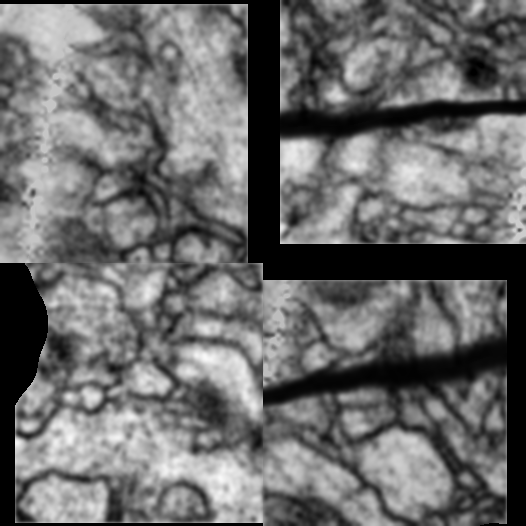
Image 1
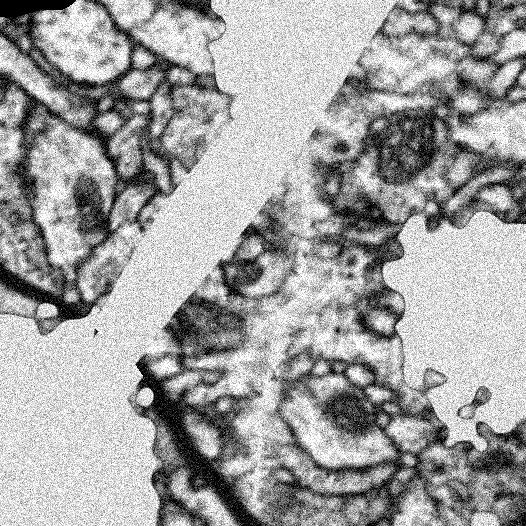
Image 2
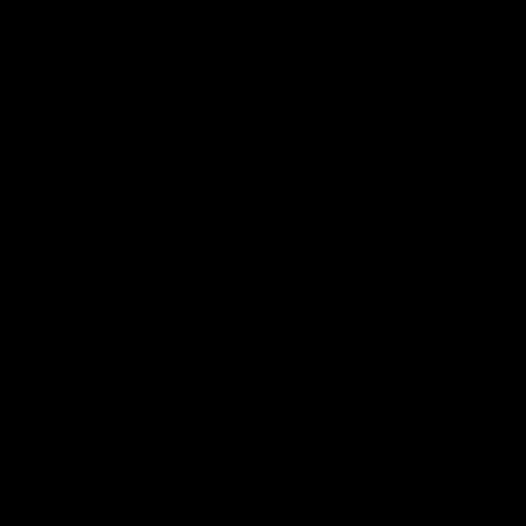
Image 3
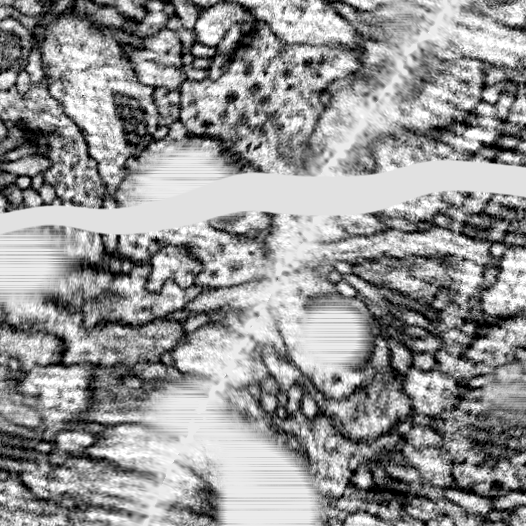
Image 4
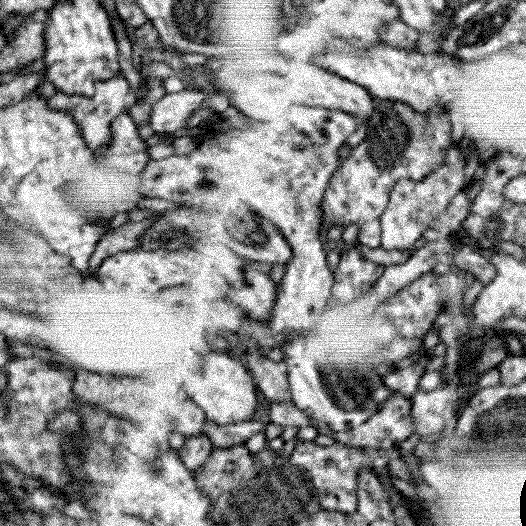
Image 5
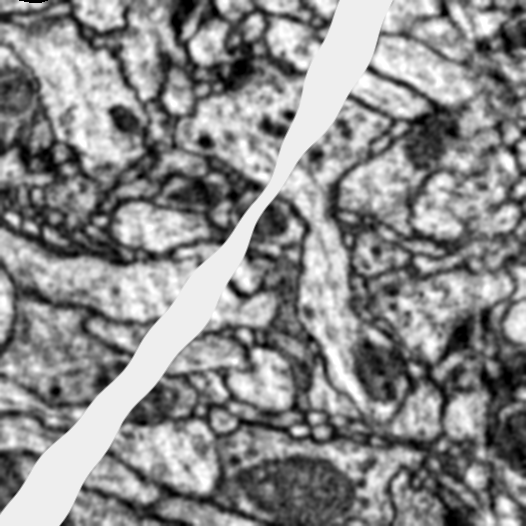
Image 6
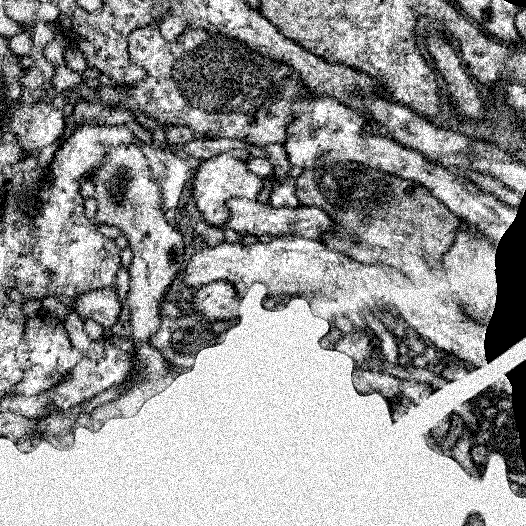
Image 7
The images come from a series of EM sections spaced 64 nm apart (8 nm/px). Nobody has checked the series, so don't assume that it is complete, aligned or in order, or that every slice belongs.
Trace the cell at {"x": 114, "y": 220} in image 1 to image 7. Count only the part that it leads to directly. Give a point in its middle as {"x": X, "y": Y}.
{"x": 215, "y": 301}

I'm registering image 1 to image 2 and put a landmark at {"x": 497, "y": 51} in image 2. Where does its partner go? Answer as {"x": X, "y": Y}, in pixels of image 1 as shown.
{"x": 343, "y": 187}

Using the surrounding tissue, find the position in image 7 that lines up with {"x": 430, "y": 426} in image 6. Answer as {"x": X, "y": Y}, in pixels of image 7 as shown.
{"x": 76, "y": 126}

